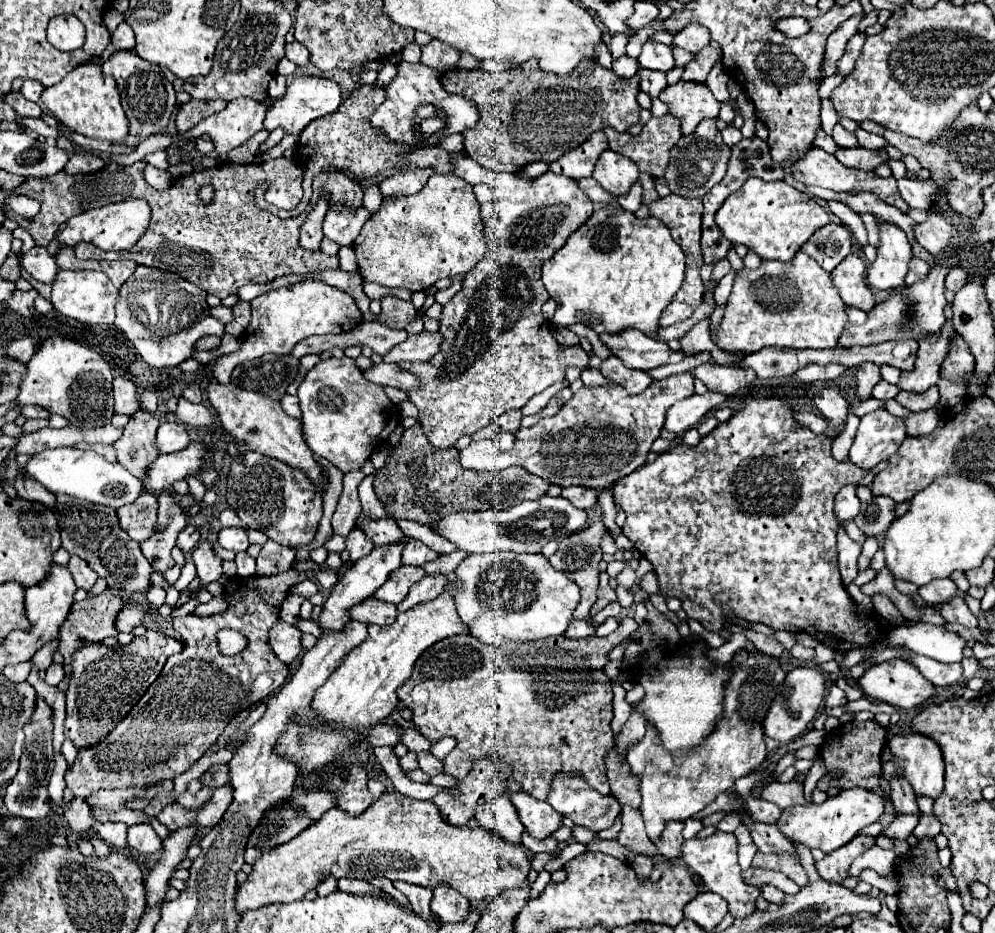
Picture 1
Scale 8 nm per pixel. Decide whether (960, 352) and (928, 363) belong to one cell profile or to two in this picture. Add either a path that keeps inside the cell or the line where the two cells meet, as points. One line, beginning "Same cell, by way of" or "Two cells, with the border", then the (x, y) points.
Two cells, with the border (939, 378), (939, 368), (941, 367), (941, 364), (944, 362), (945, 356), (948, 354), (949, 340), (952, 338), (953, 330)

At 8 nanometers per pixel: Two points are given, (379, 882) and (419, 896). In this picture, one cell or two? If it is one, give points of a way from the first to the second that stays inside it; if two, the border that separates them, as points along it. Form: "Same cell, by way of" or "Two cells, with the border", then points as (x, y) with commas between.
Two cells, with the border (393, 882), (394, 887), (396, 887), (398, 891), (404, 893), (405, 898), (408, 898), (408, 901), (412, 906), (412, 910)

